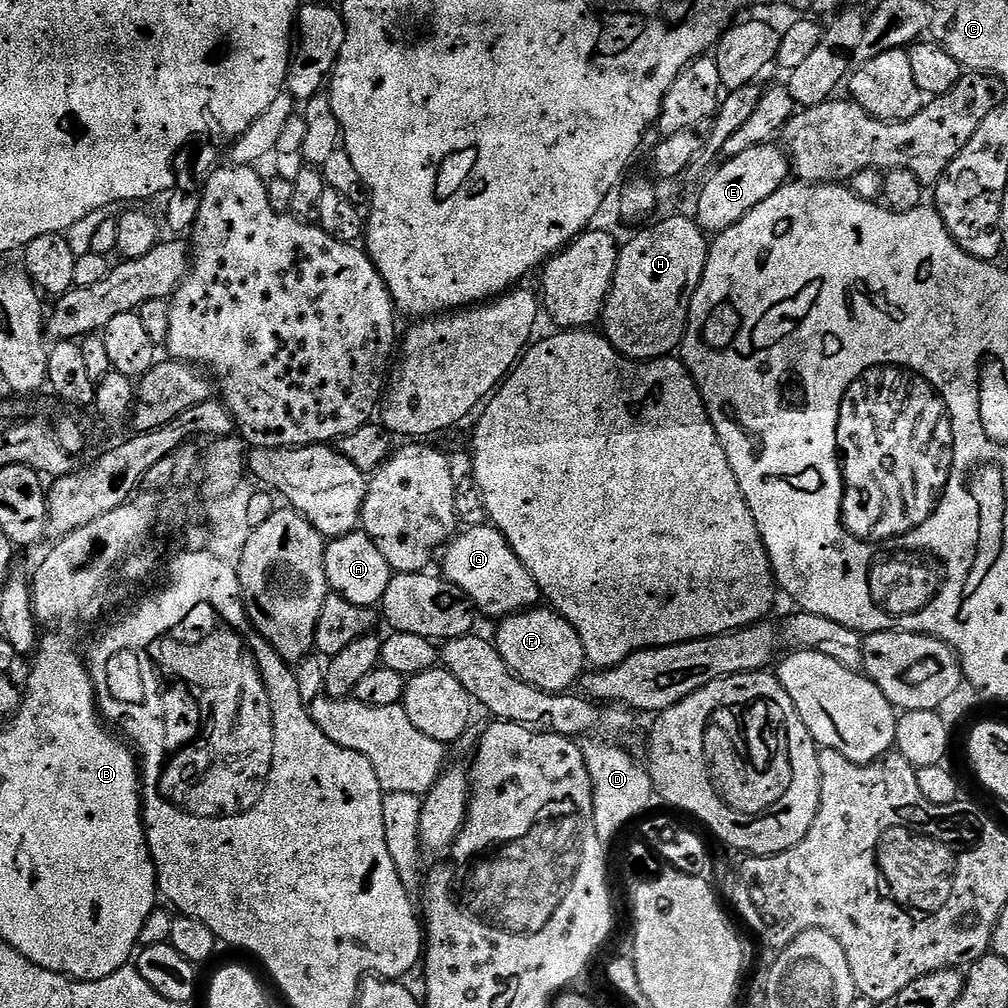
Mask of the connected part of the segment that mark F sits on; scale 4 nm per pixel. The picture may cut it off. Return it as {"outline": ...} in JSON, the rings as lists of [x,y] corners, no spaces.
{"outline":[[[537,606],[522,612],[516,612],[513,616],[505,616],[499,621],[500,629],[494,635],[496,649],[502,654],[506,666],[515,676],[532,684],[543,692],[567,693],[571,684],[575,685],[586,671],[584,659],[584,647],[570,622],[564,619],[559,612],[548,606]]]}

